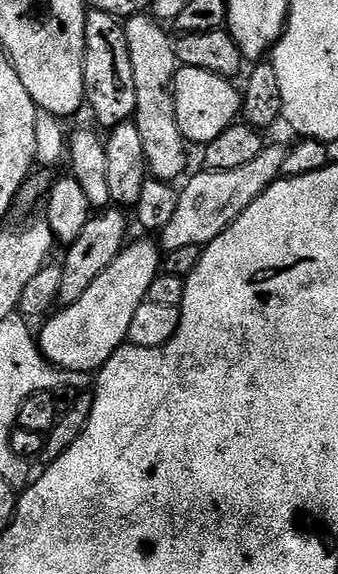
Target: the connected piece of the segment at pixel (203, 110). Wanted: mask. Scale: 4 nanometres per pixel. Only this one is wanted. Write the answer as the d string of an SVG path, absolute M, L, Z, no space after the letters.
M180 66L177 69L174 80L174 112L178 112L178 128L185 143L207 144L210 140L222 136L222 132L226 132L226 128L233 126L241 117L242 94L232 85L229 79L214 72L202 72L202 68Z

